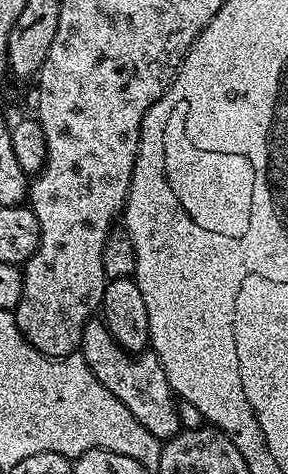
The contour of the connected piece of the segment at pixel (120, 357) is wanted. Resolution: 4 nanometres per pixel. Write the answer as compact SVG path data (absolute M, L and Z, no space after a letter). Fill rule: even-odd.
M92 320L85 324L85 332L81 336L81 344L78 353L82 354L85 364L133 412L137 424L145 428L145 432L153 432L153 436L160 440L172 438L179 433L179 408L177 405L177 395L171 389L169 380L165 376L165 368L161 368L161 360L154 352L144 352L138 356L130 354L109 332L109 328L102 320Z

